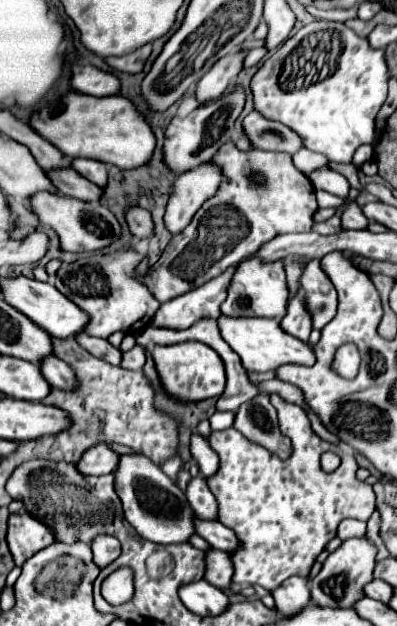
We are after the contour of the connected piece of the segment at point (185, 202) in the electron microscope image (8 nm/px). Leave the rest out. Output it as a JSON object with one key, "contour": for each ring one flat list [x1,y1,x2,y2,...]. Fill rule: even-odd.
{"contour":[[202,163,202,167,176,177,174,197,170,197,164,215,164,225,172,237,188,227,200,205,214,195,218,183,222,183,222,171,214,163]]}

